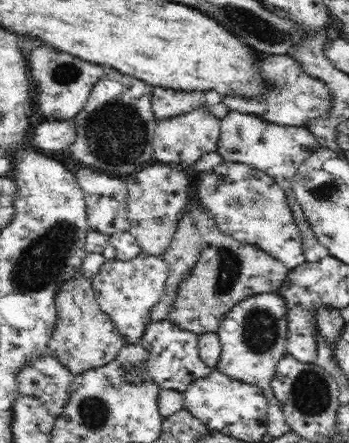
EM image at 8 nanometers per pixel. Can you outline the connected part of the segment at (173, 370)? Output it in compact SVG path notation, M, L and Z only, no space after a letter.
M169 318L158 322L148 321L148 326L142 336L142 346L148 350L148 362L144 370L130 372L127 379L130 382L152 380L154 385L162 388L173 389L184 393L187 386L194 380L210 375L214 368L202 362L198 349L199 336L195 333L184 331Z

